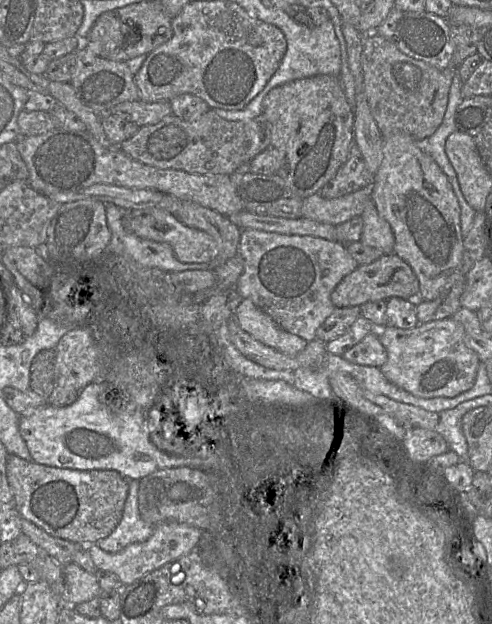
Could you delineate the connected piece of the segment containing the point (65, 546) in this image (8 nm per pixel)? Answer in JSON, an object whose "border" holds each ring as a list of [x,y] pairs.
{"border":[[[20,518],[20,530],[61,566],[73,562],[75,553],[82,548],[79,544],[69,540],[51,536],[24,518]]]}

